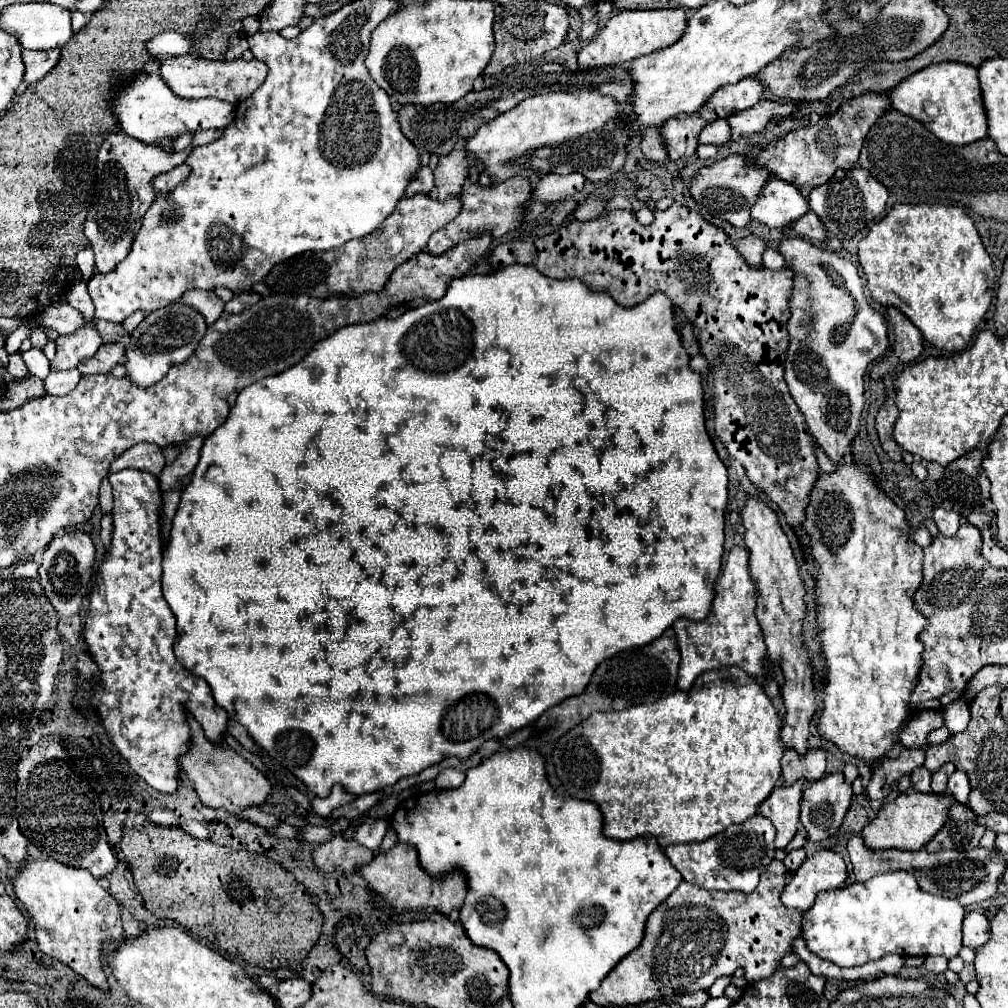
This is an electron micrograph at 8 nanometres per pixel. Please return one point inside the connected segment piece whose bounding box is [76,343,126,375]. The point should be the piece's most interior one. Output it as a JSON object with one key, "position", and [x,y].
{"position":[109,356]}

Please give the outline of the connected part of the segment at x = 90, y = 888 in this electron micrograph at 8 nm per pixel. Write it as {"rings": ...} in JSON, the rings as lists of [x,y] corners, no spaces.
{"rings":[[[28,859],[24,869],[20,869],[14,879],[14,893],[24,903],[28,917],[36,927],[40,949],[46,955],[66,963],[90,985],[110,989],[102,967],[102,951],[110,945],[120,945],[124,933],[120,903],[104,891],[86,869],[74,869],[50,859]]]}

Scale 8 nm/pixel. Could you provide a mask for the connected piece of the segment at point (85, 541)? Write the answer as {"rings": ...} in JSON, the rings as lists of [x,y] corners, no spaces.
{"rings":[[[78,529],[56,535],[46,547],[42,565],[38,569],[38,579],[46,591],[46,597],[50,597],[50,603],[54,605],[54,609],[58,609],[60,617],[72,617],[80,611],[82,599],[88,593],[92,565],[94,565],[94,543],[86,533]]]}

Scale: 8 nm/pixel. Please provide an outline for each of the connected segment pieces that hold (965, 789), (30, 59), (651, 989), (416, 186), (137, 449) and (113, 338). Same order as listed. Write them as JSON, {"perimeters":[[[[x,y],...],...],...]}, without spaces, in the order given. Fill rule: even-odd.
{"perimeters":[[[[956,769],[956,771],[952,773],[952,777],[948,779],[948,793],[950,793],[956,801],[966,803],[966,801],[968,801],[968,793],[970,793],[968,775]]],[[[48,49],[48,51],[22,51],[22,59],[26,65],[24,81],[30,85],[32,81],[40,81],[46,73],[50,73],[60,57],[60,49]]],[[[772,861],[760,875],[760,883],[752,893],[742,891],[708,891],[688,881],[682,881],[676,891],[648,917],[646,935],[642,945],[624,957],[608,975],[606,981],[590,995],[590,1001],[602,1007],[610,1005],[636,1005],[650,999],[670,1001],[676,995],[690,995],[700,989],[708,989],[718,977],[732,975],[738,967],[744,969],[748,983],[770,977],[780,967],[780,957],[792,953],[790,943],[802,931],[802,913],[786,909],[780,903],[780,893],[786,885],[784,863]]],[[[422,167],[418,171],[418,175],[414,177],[414,181],[410,181],[408,189],[406,189],[406,195],[404,197],[410,197],[410,195],[416,195],[416,193],[424,193],[428,195],[434,187],[434,175],[430,171],[430,167]]],[[[140,443],[140,445],[134,445],[130,451],[122,453],[110,467],[112,473],[120,471],[120,469],[126,469],[126,467],[134,467],[134,469],[142,469],[142,471],[148,471],[152,475],[160,475],[160,471],[164,469],[166,461],[164,461],[164,455],[162,455],[162,449],[158,445],[152,445],[152,443]]],[[[96,319],[94,321],[94,327],[98,329],[100,337],[104,339],[104,343],[118,343],[122,341],[128,333],[124,331],[122,323],[110,323],[110,321],[102,321],[102,319]]]]}

